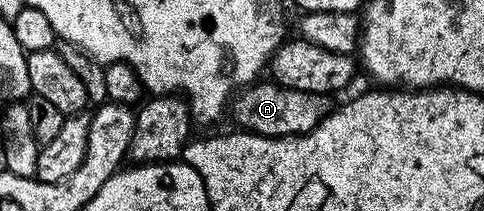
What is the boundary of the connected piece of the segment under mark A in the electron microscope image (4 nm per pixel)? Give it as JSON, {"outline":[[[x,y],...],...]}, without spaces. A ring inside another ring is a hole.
{"outline":[[[275,82],[249,84],[235,93],[230,104],[230,116],[236,119],[237,129],[256,136],[304,136],[314,130],[333,111],[329,97],[306,90],[290,90]]]}

